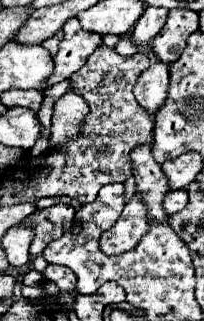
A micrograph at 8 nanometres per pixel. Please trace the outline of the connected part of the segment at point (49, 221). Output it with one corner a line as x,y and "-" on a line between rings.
53,205
49,209
37,209
33,215
23,219
25,225
33,227
35,239
31,243
31,255
37,257
43,253
43,249
61,237
61,233
69,231
73,225
75,209
71,205

